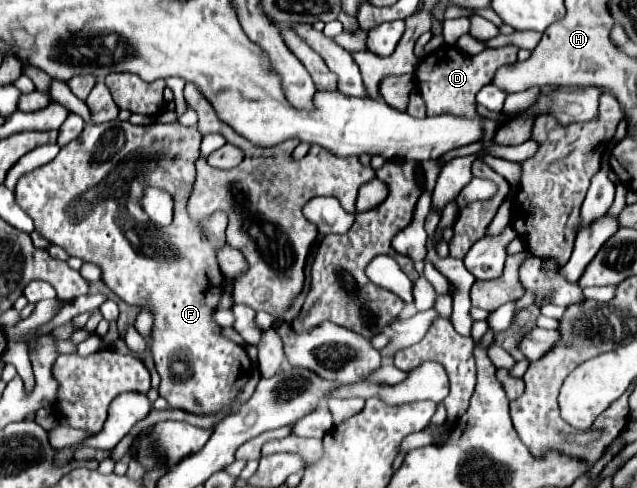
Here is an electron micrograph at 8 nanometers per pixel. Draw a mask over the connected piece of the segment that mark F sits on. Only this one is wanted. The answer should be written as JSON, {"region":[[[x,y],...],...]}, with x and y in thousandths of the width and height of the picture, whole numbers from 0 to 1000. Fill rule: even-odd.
{"region":[[[133,254],[121,287],[96,303],[86,328],[61,340],[27,373],[27,418],[49,443],[55,471],[80,500],[96,504],[108,525],[121,525],[130,537],[146,537],[159,549],[162,582],[206,627],[231,631],[240,643],[237,672],[237,730],[253,770],[250,811],[256,811],[272,836],[294,844],[341,844],[359,828],[388,783],[394,762],[394,738],[381,709],[347,684],[347,668],[334,656],[350,594],[350,557],[341,537],[341,512],[353,504],[353,434],[338,434],[319,459],[300,455],[294,439],[294,410],[306,373],[306,332],[312,328],[316,275],[309,262],[272,254],[231,254],[184,262],[187,254]],[[184,275],[203,275],[199,291],[184,299]],[[231,381],[256,385],[275,410],[275,447],[268,463],[246,463],[221,426],[221,402]]]}

